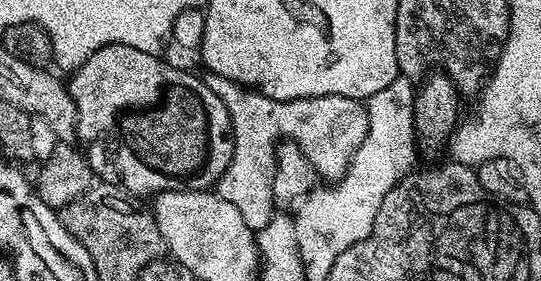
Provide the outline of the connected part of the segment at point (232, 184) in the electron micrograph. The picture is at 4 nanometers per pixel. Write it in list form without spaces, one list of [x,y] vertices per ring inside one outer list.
[[[209,72],[204,77],[204,82],[211,90],[211,94],[219,97],[223,106],[227,106],[227,114],[231,118],[233,127],[233,157],[227,170],[223,170],[223,174],[217,179],[215,191],[223,198],[223,202],[231,202],[231,206],[239,210],[243,222],[247,222],[247,226],[255,234],[260,232],[263,226],[267,226],[267,222],[275,214],[273,179],[275,178],[277,146],[280,141],[294,140],[303,150],[307,162],[311,162],[314,173],[320,179],[321,176],[325,179],[322,181],[336,182],[341,180],[343,174],[349,169],[349,159],[353,157],[355,150],[359,150],[369,129],[370,111],[360,100],[342,96],[316,96],[306,100],[272,100],[262,92],[246,88],[214,72]]]

